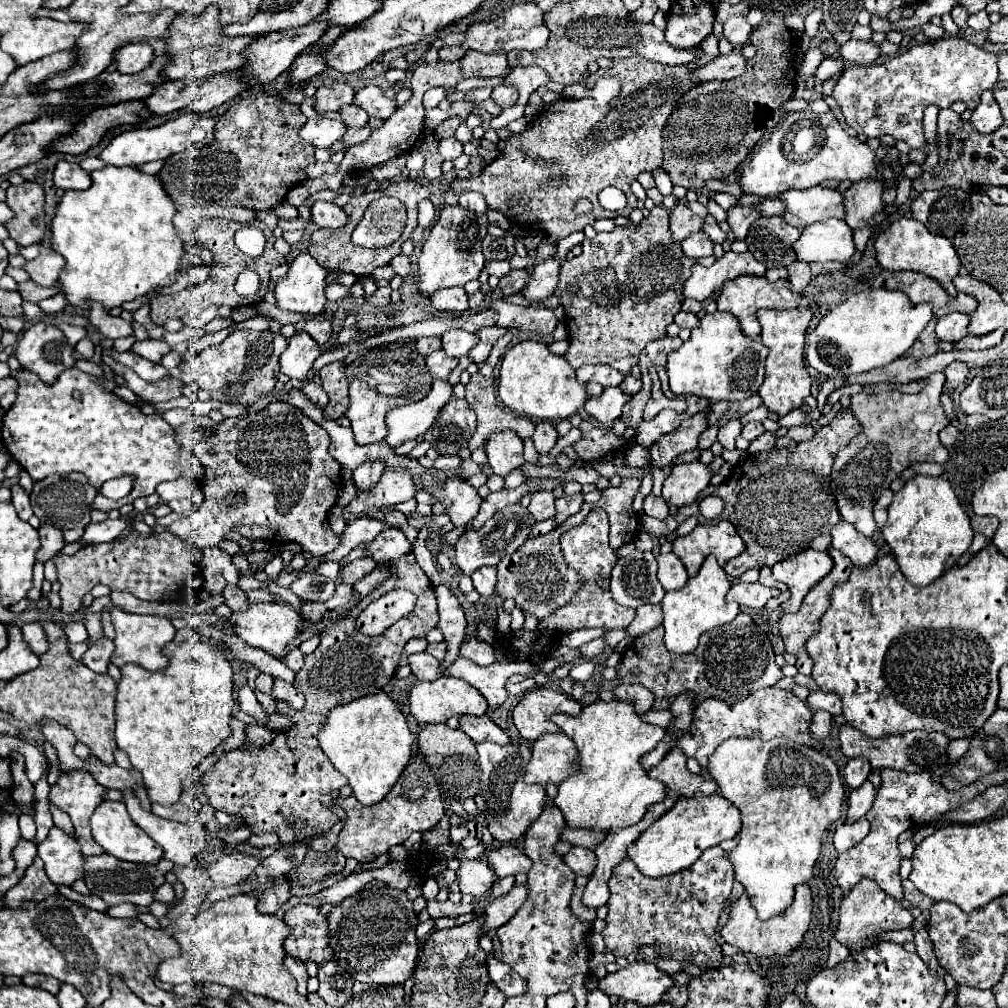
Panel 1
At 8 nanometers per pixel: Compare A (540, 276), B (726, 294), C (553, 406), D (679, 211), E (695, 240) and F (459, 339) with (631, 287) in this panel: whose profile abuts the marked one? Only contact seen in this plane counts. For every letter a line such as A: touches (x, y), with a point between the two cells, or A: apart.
A: touches (558, 277)
B: apart
C: touches (568, 362)
D: touches (669, 230)
E: touches (685, 254)
F: apart

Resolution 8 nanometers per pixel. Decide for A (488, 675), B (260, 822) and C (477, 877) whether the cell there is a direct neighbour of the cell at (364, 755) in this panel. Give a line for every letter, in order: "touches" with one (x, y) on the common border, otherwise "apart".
A: apart
B: touches (323, 724)
C: apart

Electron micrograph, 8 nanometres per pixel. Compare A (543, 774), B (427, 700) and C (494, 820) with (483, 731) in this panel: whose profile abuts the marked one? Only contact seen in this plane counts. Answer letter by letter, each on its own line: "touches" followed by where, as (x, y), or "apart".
A: apart
B: touches (473, 714)
C: touches (493, 742)

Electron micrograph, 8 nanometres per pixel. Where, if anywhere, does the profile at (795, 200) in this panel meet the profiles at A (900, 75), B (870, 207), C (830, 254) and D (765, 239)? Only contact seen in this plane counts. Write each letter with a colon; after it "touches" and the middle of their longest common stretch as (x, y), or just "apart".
A: apart
B: touches (843, 205)
C: touches (822, 220)
D: touches (789, 223)

